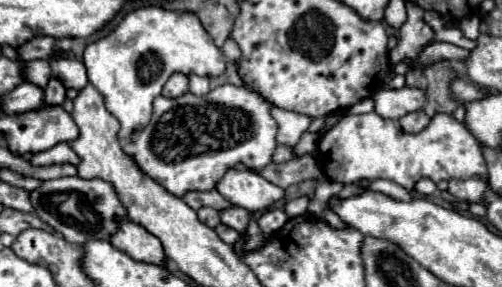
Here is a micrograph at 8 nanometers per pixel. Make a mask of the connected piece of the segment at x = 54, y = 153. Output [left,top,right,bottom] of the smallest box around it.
[30,142,78,166]

